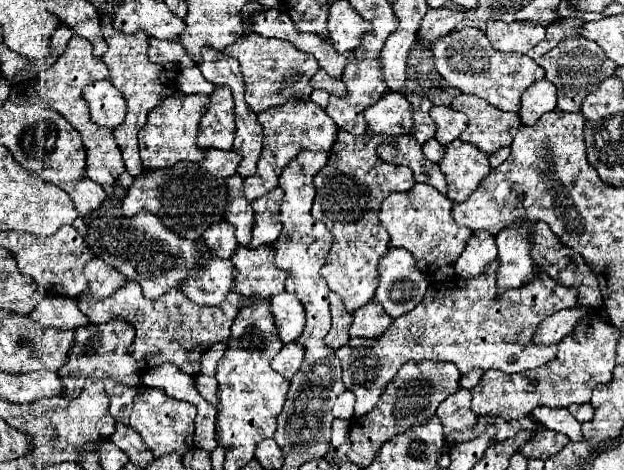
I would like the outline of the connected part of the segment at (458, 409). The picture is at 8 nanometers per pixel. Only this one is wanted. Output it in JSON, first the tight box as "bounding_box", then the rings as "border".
{"bounding_box":[437,389,477,435],"border":[[[459,389],[453,395],[449,395],[437,407],[437,417],[443,423],[445,435],[449,435],[451,431],[471,429],[477,423],[477,417],[471,411],[471,393],[465,389]]]}

